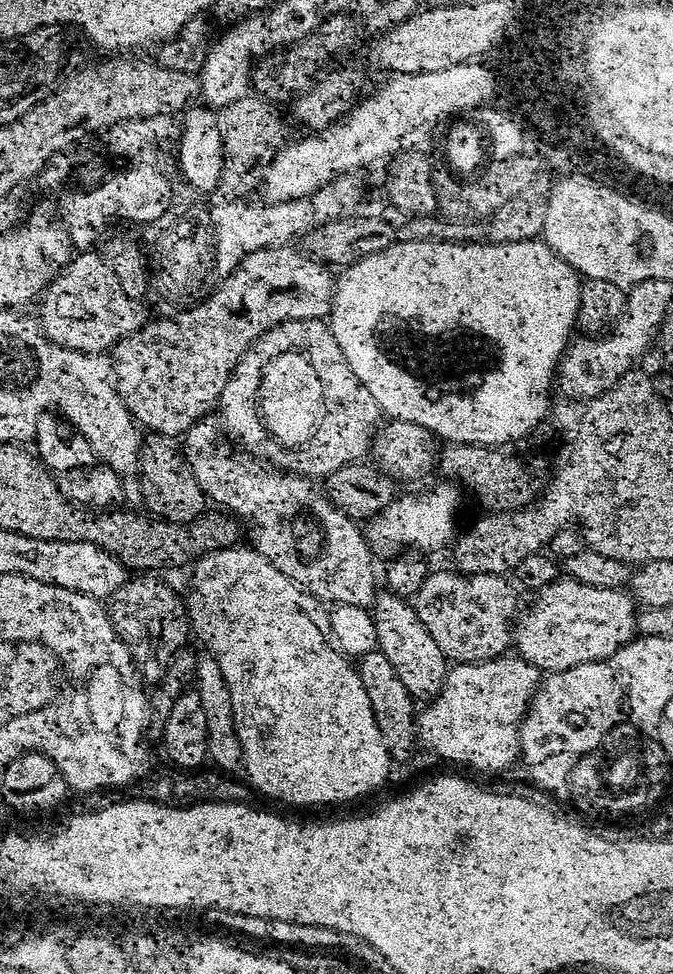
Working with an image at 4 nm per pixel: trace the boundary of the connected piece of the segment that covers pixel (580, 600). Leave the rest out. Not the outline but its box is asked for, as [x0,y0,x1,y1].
[514,578,637,673]

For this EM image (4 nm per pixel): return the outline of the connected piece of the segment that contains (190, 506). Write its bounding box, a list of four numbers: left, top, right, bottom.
[138,431,206,524]

